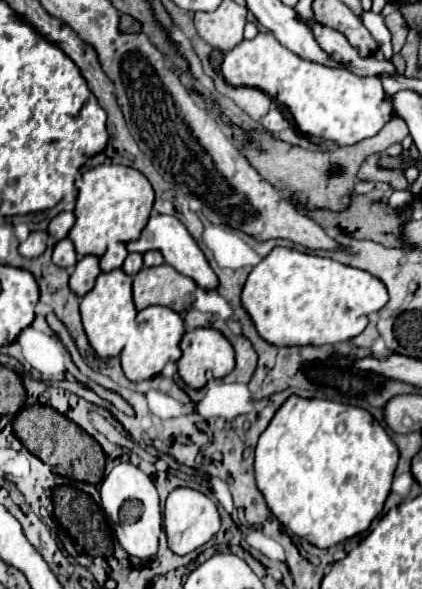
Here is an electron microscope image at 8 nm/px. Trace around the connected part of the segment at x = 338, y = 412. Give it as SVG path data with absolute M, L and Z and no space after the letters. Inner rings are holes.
M290 396L278 408L268 428L260 434L254 450L256 484L264 494L268 508L280 524L318 548L330 548L368 530L370 522L384 508L396 464L398 448L370 412L334 400L300 396Z

